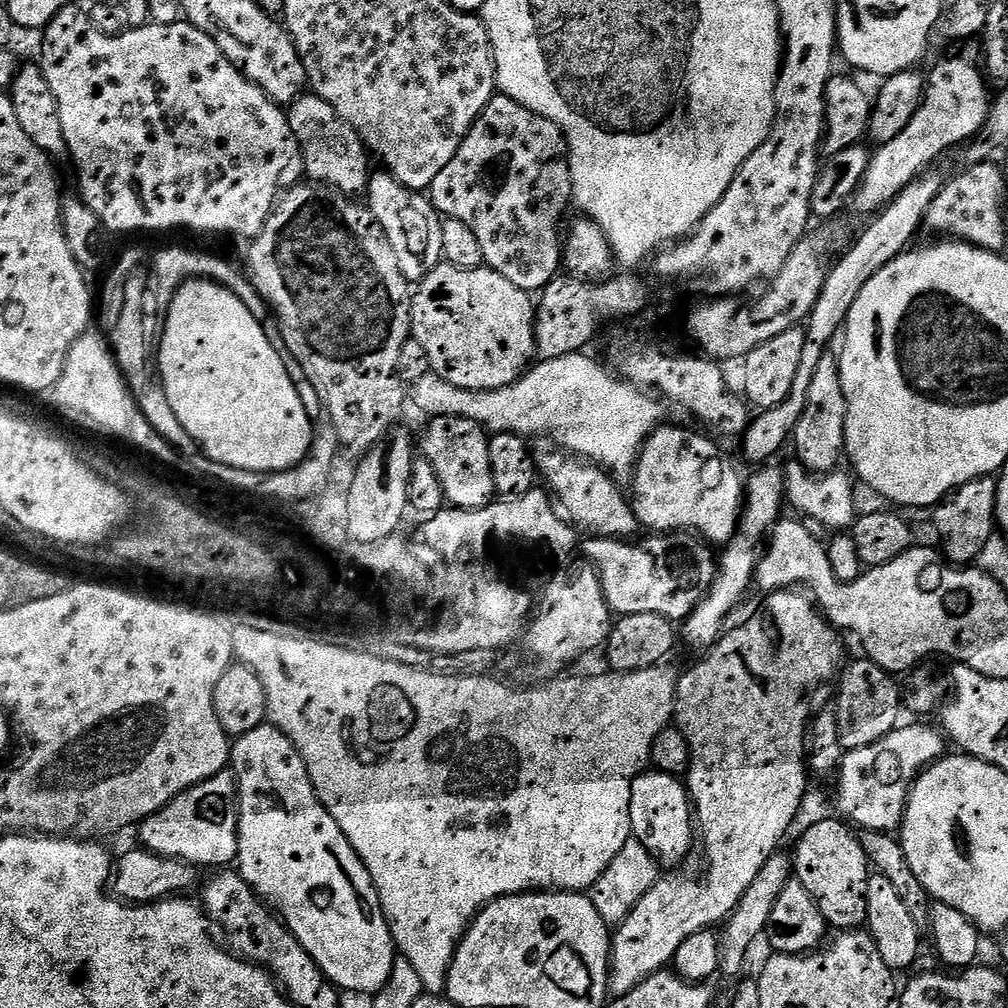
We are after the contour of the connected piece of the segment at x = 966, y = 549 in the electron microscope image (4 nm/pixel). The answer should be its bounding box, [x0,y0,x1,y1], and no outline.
[935,476,997,566]

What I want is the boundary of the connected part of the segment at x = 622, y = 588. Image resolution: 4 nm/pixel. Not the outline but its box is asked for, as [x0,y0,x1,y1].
[583,534,718,622]

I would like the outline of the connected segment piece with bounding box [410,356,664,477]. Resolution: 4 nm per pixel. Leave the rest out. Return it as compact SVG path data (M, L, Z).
M563 356L540 360L533 363L515 384L489 392L455 388L430 371L426 378L418 378L418 382L411 385L410 404L424 418L466 418L489 434L517 432L528 438L533 432L536 436L545 436L556 443L553 445L557 449L599 464L617 477L627 477L636 467L636 457L640 455L644 441L661 427L663 420L660 419L664 416L661 401L621 380L619 375L608 373L602 365L580 359L584 358Z

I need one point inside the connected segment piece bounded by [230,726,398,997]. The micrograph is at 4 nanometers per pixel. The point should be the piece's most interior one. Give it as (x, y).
(291, 852)

